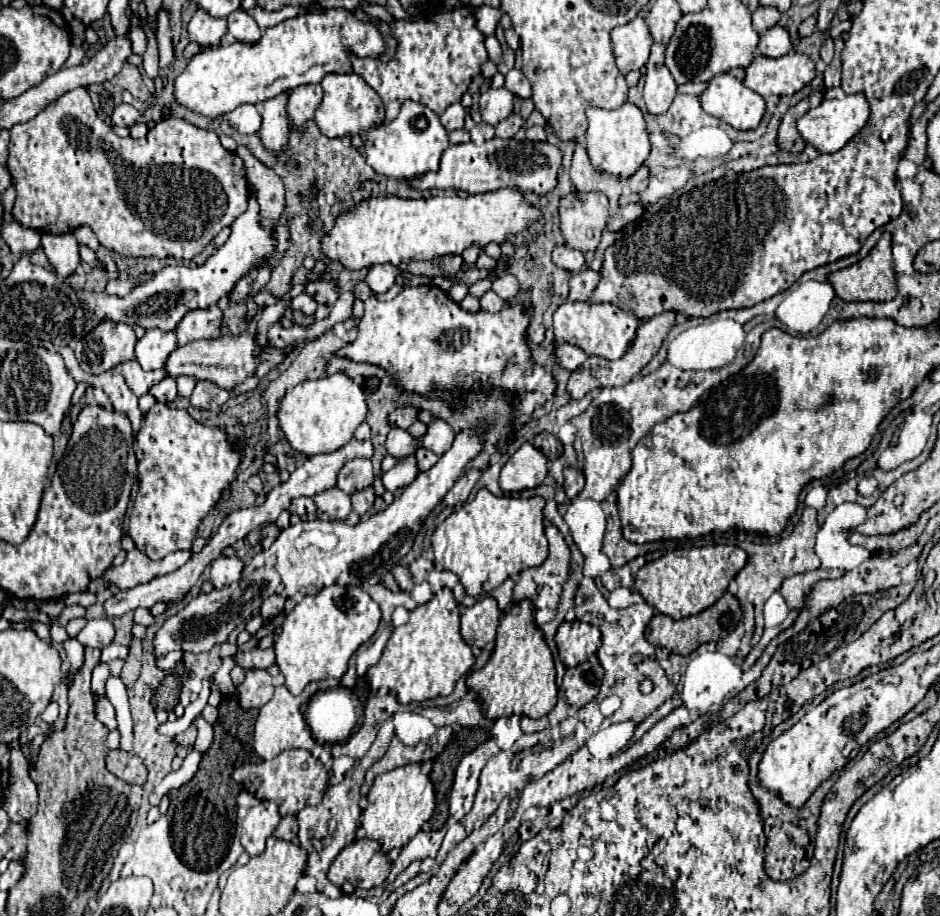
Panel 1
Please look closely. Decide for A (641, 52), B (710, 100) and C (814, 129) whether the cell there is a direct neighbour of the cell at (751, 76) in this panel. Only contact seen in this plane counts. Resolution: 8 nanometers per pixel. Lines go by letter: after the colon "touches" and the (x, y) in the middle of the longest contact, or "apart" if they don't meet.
A: apart
B: touches (752, 89)
C: apart

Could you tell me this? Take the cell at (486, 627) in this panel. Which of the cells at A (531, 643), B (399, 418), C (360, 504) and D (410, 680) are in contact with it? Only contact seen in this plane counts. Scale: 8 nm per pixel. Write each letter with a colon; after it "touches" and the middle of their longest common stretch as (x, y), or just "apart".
A: touches (497, 628)
B: apart
C: apart
D: touches (461, 634)

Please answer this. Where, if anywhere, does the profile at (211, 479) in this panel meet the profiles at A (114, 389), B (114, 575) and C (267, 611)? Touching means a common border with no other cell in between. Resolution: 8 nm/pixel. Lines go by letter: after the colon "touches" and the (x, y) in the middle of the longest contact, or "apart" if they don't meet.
A: touches (140, 427)
B: touches (162, 557)
C: apart

